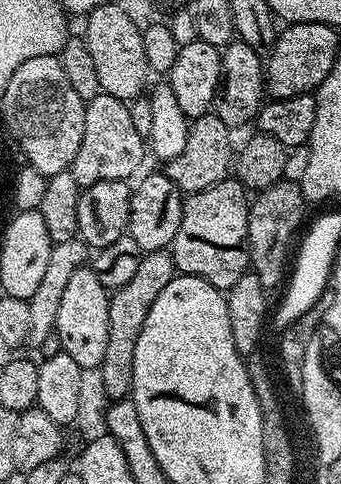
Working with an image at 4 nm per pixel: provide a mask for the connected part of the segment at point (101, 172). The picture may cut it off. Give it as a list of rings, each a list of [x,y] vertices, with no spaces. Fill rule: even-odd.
[[[101,94],[87,102],[84,141],[80,141],[80,153],[76,153],[76,161],[69,170],[76,177],[79,187],[91,187],[96,185],[96,181],[129,180],[130,175],[139,174],[138,166],[147,155],[147,144],[140,133],[136,133],[136,125],[132,125],[132,113],[123,100]]]

